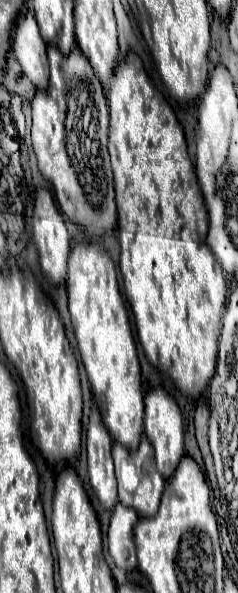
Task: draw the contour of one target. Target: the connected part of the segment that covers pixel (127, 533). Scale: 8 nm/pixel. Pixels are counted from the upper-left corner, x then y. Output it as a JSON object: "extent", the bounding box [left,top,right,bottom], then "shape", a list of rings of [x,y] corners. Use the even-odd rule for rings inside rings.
{"extent":[107,504,139,570],"shape":[[[119,504],[111,514],[107,540],[109,540],[109,554],[117,564],[117,568],[133,570],[137,566],[135,544],[133,544],[133,528],[137,520],[139,516],[135,514],[135,510]]]}

